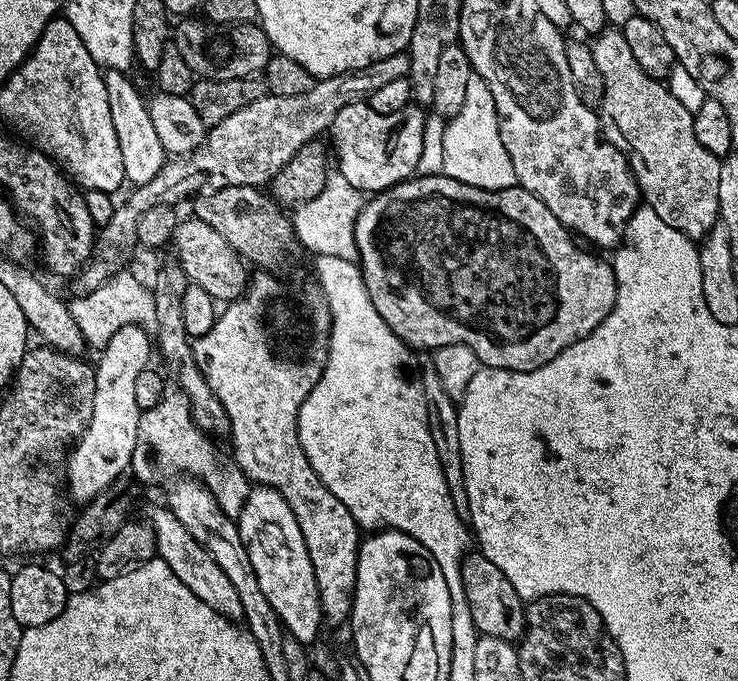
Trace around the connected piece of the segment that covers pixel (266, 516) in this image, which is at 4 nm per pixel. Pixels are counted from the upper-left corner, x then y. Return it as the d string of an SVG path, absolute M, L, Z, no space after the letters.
M253 487L240 511L238 525L254 576L285 633L306 646L317 643L322 617L314 566L302 530L298 530L298 518L294 518L294 510L290 510L286 498L273 488Z

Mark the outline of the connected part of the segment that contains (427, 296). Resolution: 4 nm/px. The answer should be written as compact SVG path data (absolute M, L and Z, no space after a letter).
M447 174L438 176L413 175L401 184L395 184L375 193L371 198L365 199L363 208L360 209L356 219L356 246L358 267L364 276L364 288L372 296L374 310L382 314L382 322L398 334L403 344L413 350L428 348L435 350L442 346L470 346L474 354L478 354L481 365L486 368L501 368L511 372L529 372L538 370L538 366L546 366L566 346L574 346L574 342L584 340L596 327L610 314L610 310L616 301L616 275L611 263L607 259L599 260L596 256L590 256L583 252L577 241L573 239L567 228L564 227L550 210L546 210L546 202L534 198L530 190L519 186L503 188L502 190L482 190L450 178Z

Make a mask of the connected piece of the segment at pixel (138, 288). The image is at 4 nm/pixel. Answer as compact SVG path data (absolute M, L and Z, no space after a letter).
M121 270L111 276L98 290L85 296L76 296L68 304L69 314L82 330L88 346L103 346L109 338L116 334L120 327L134 325L155 325L155 298L152 289L143 284L136 276L131 276L128 270Z

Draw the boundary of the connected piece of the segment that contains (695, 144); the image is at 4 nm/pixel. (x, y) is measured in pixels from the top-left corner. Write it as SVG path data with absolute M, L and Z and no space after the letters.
M605 27L591 41L590 47L594 54L594 66L598 66L604 83L604 91L598 101L598 108L601 108L599 111L605 121L612 120L617 134L620 135L619 143L625 149L632 148L630 163L632 173L636 175L636 182L640 185L643 203L652 208L654 214L658 214L658 218L666 222L666 226L674 226L674 230L686 234L694 242L703 241L708 231L717 227L720 219L718 178L721 157L710 154L710 150L706 150L706 146L702 146L702 142L694 138L692 121L694 113L686 110L686 106L682 106L682 102L674 98L672 89L667 83L652 79L646 74L646 70L642 70L642 66L638 66L634 54L630 54L630 46L619 27Z

